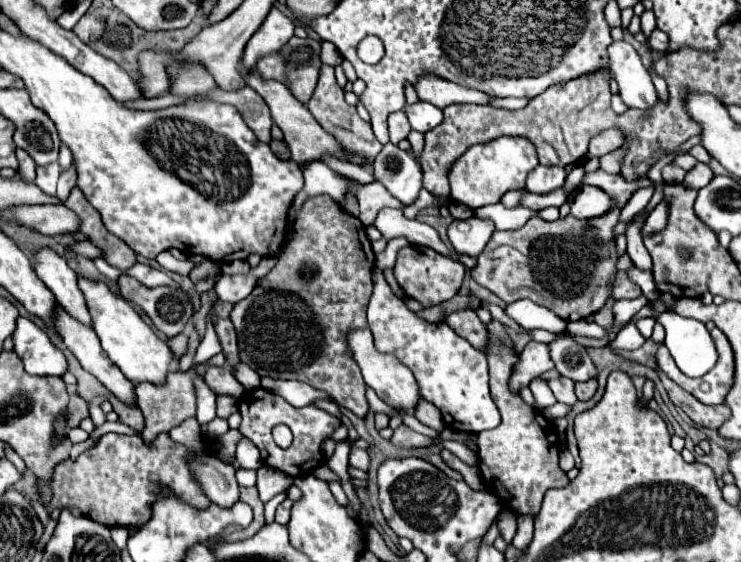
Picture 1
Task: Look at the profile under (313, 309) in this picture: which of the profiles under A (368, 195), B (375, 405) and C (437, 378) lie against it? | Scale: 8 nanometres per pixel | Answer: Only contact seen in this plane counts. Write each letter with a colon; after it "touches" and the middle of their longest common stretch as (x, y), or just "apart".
A: touches (361, 221)
B: touches (366, 398)
C: touches (369, 297)

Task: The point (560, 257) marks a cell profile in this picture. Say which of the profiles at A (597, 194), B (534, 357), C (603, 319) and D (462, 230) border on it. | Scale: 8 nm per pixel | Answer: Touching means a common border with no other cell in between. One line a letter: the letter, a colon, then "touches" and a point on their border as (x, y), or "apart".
A: touches (591, 218)
B: apart
C: touches (601, 307)
D: touches (486, 244)

